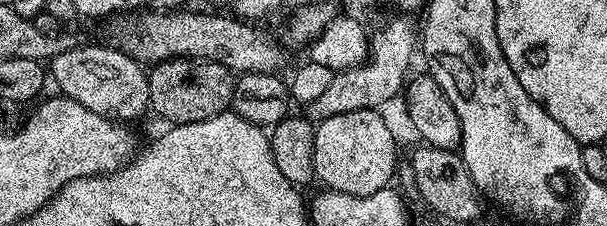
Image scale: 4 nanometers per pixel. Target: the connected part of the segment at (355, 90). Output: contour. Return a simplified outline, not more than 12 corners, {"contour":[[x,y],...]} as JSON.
{"contour":[[395,16],[369,34],[366,62],[338,71],[312,119],[397,99],[417,26]]}

